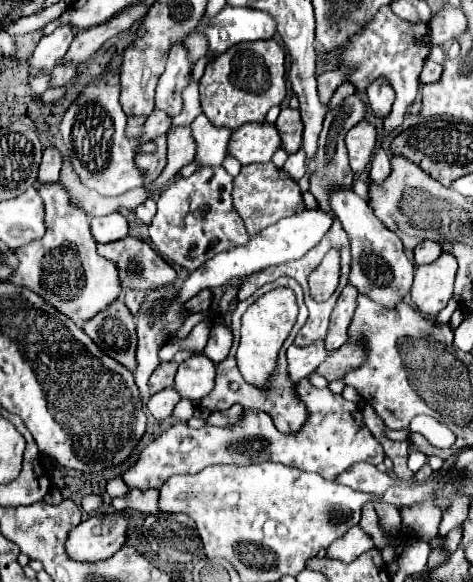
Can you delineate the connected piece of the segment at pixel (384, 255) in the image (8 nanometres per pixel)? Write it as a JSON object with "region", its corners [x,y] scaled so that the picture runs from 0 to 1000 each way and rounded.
{"region":[[[702,321],[693,332],[693,349],[702,363],[715,369],[744,418],[748,445],[740,486],[765,507],[778,507],[786,517],[812,524],[816,531],[833,531],[867,500],[875,483],[875,452],[867,452],[867,445],[858,442],[850,414],[833,397],[812,390],[812,383],[786,366],[786,356],[765,338],[757,338],[744,321]]]}

